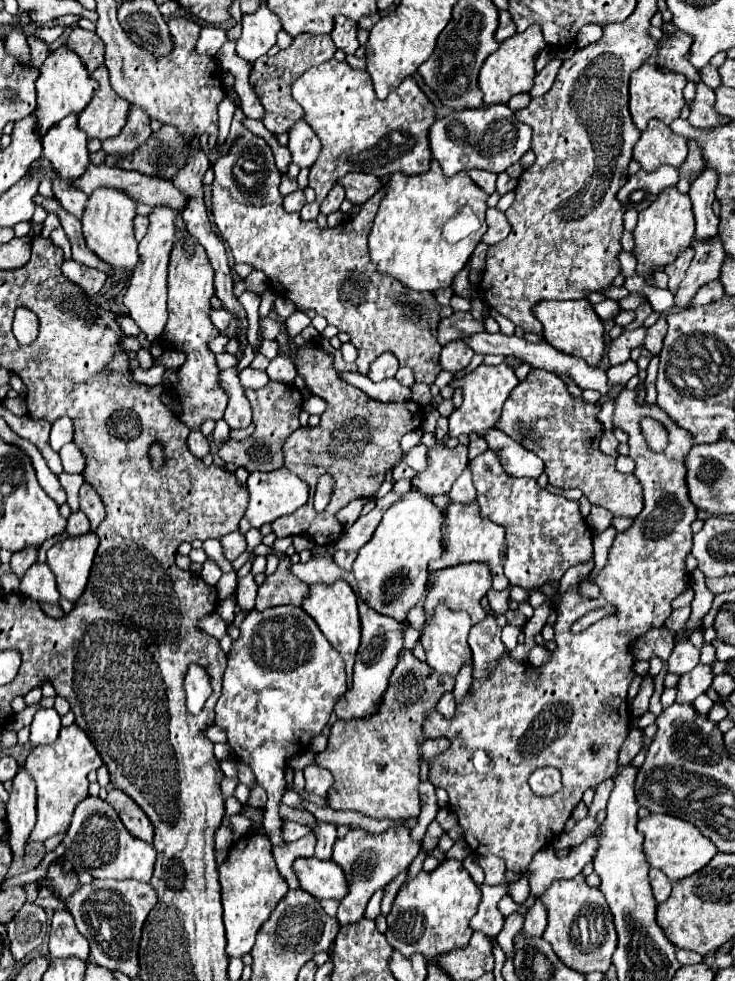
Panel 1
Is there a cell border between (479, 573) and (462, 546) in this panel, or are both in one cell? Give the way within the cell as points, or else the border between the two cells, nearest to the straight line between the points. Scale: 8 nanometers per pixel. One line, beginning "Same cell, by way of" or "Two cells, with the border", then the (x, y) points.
Two cells, with the border (429, 571), (438, 571), (442, 570), (442, 568), (449, 568), (450, 566), (467, 564), (468, 562), (486, 563), (490, 567), (492, 573), (493, 589)

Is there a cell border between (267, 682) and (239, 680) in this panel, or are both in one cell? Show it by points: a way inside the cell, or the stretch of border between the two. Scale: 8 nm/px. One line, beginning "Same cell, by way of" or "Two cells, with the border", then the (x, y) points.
Same cell, by way of (253, 675)

